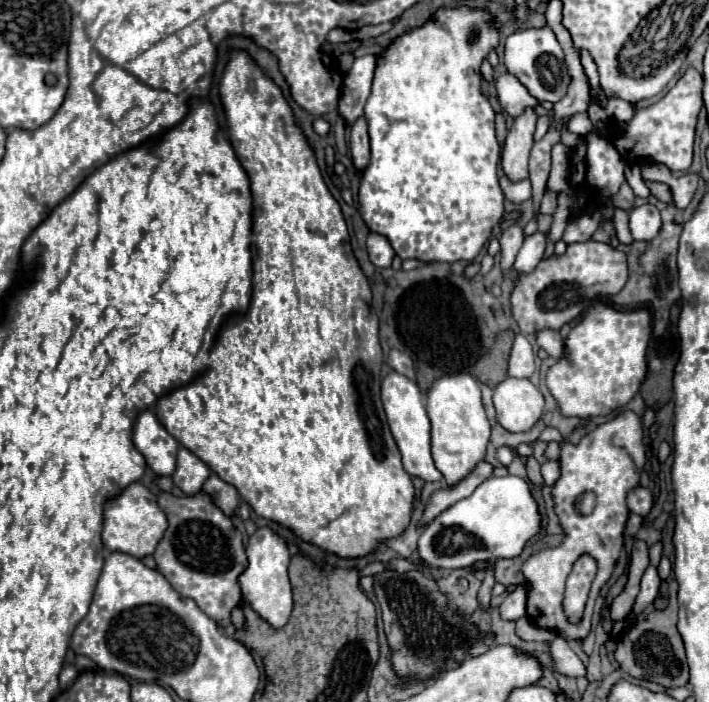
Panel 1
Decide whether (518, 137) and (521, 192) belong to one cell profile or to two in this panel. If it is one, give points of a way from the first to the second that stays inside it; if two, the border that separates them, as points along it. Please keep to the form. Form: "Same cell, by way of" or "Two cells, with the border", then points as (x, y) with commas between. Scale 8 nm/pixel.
Two cells, with the border (500, 162), (502, 162), (502, 167), (505, 176), (509, 177), (511, 181), (517, 182), (529, 178)

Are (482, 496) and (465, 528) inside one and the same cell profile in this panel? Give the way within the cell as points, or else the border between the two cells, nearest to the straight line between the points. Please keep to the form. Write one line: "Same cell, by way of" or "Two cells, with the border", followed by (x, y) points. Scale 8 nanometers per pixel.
Same cell, by way of (476, 509)

